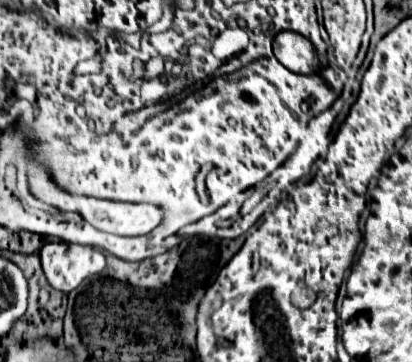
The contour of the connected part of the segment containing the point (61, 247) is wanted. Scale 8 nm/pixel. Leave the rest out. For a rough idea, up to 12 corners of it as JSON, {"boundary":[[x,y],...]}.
{"boundary":[[46,243],[40,257],[48,283],[70,293],[106,267],[100,249]]}

